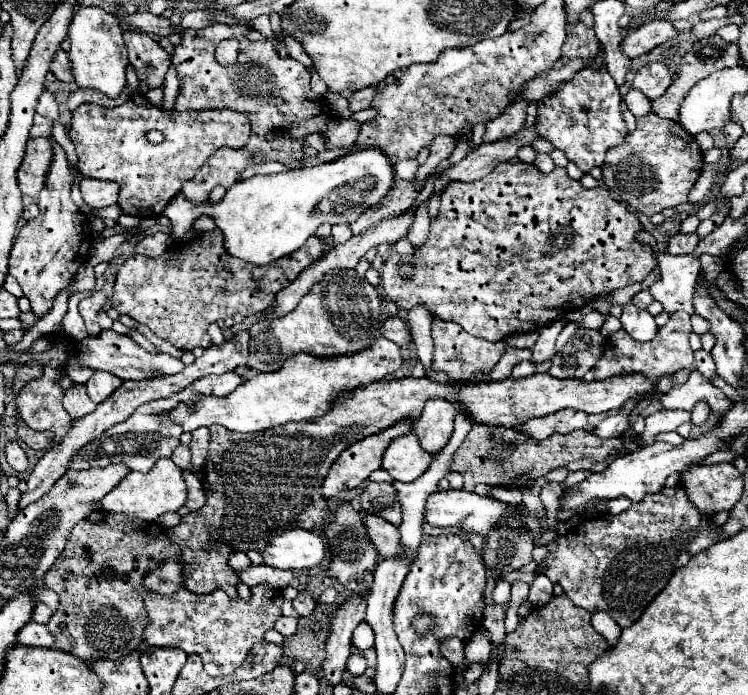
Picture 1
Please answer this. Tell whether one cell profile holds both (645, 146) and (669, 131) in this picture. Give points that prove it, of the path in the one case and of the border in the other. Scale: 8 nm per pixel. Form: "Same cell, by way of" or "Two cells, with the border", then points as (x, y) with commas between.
Same cell, by way of (657, 140)

